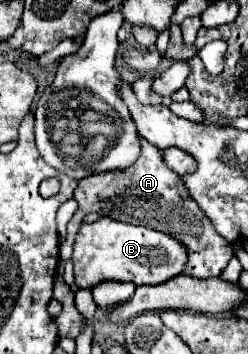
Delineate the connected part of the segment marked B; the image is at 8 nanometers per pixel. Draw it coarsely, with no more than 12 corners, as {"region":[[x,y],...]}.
{"region":[[111,217],[81,223],[75,283],[157,285],[187,251],[155,229]]}

